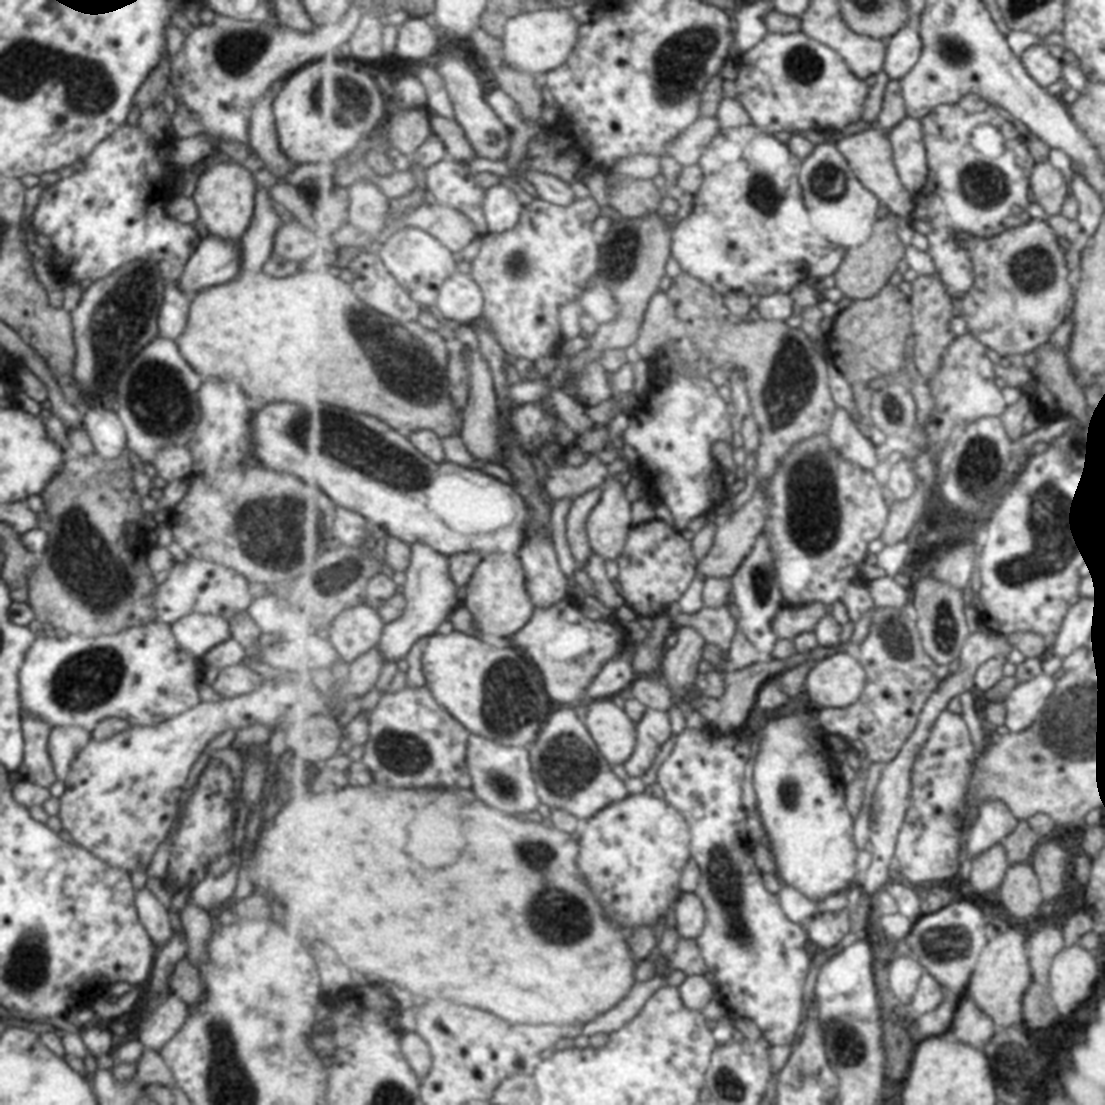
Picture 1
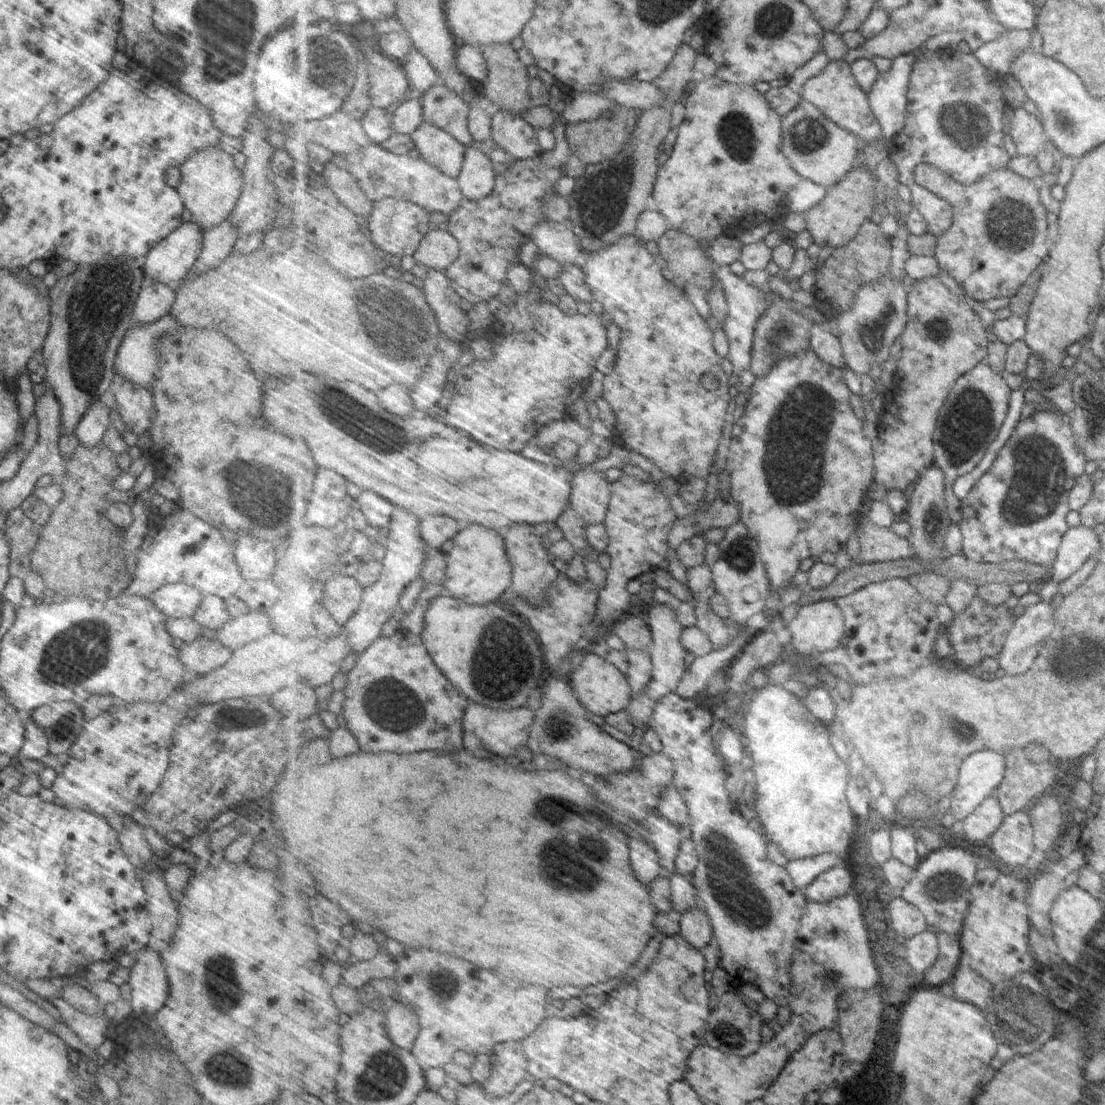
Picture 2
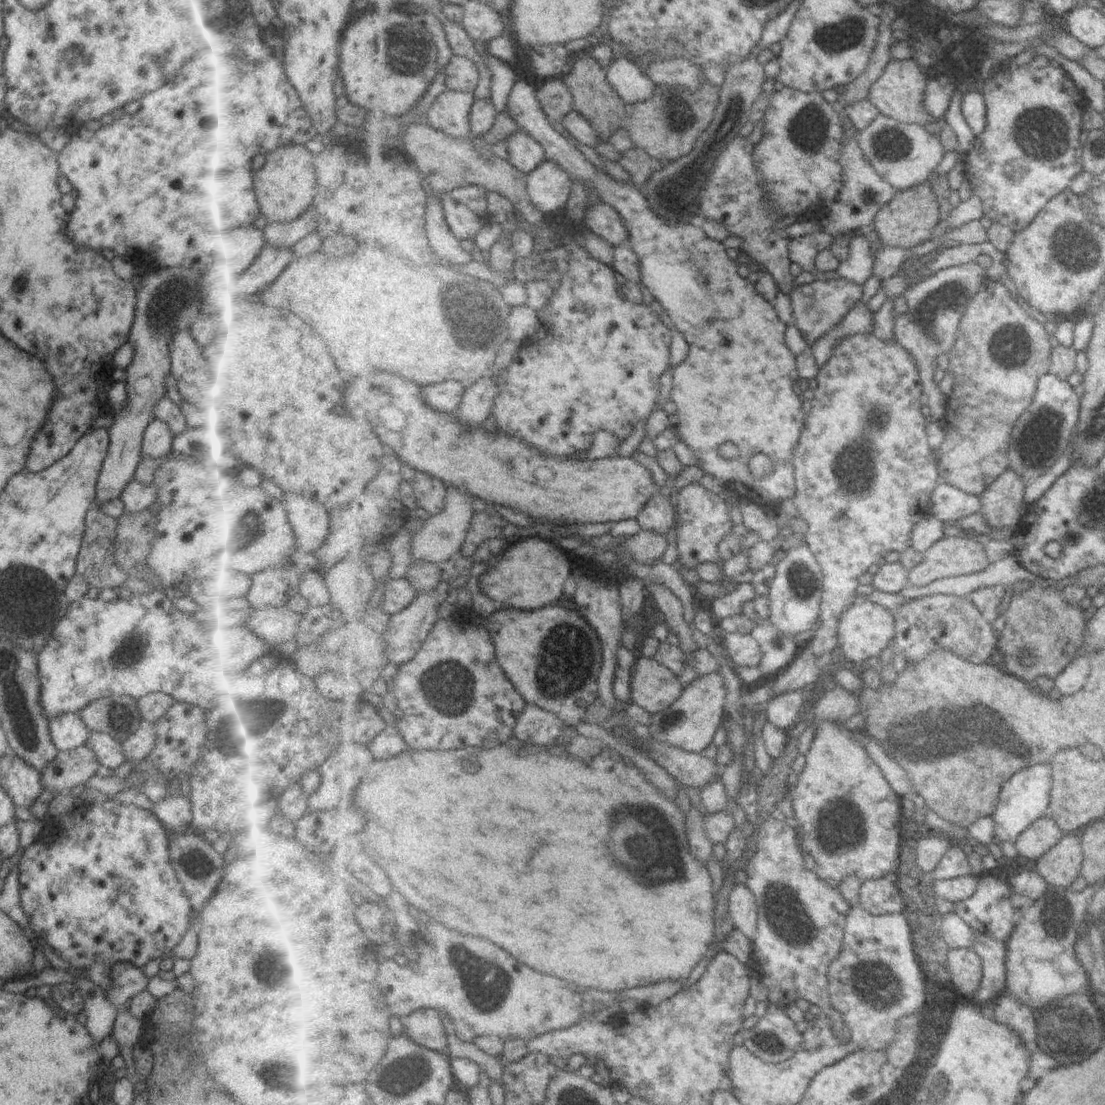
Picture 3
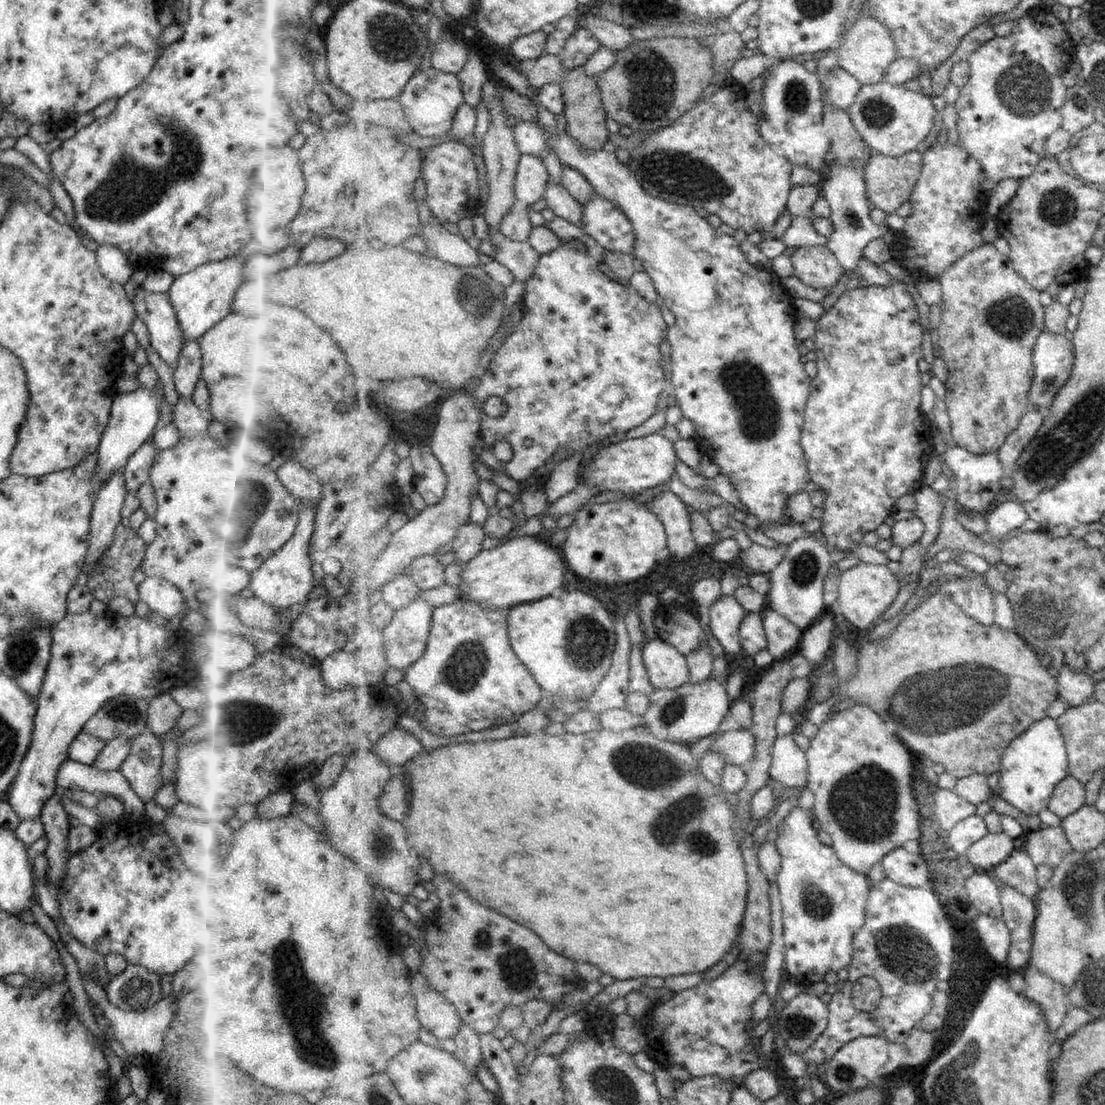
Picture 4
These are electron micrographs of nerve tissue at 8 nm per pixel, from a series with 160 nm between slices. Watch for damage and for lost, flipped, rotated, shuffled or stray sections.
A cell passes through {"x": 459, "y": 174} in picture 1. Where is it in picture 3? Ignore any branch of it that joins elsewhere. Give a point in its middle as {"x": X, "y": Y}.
{"x": 523, "y": 151}

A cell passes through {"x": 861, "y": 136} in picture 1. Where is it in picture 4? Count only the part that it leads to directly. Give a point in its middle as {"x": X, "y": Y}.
{"x": 867, "y": 47}

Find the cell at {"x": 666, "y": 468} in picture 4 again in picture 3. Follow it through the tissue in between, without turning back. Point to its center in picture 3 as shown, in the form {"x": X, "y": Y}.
{"x": 504, "y": 471}

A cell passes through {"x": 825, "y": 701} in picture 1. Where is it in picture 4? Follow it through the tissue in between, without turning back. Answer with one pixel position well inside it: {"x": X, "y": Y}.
{"x": 866, "y": 592}

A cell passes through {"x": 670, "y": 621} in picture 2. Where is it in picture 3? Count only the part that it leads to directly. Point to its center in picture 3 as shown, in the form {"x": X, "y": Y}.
{"x": 691, "y": 724}

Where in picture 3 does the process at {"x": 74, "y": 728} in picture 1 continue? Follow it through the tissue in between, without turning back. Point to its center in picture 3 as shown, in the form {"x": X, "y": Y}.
{"x": 118, "y": 716}

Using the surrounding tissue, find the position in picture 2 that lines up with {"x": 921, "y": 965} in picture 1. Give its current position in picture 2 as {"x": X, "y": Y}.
{"x": 920, "y": 909}

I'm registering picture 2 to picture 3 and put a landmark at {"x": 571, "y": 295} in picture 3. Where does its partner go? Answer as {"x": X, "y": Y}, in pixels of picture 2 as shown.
{"x": 501, "y": 299}

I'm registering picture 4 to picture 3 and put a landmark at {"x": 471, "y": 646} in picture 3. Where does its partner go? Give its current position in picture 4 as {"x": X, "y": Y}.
{"x": 482, "y": 632}

